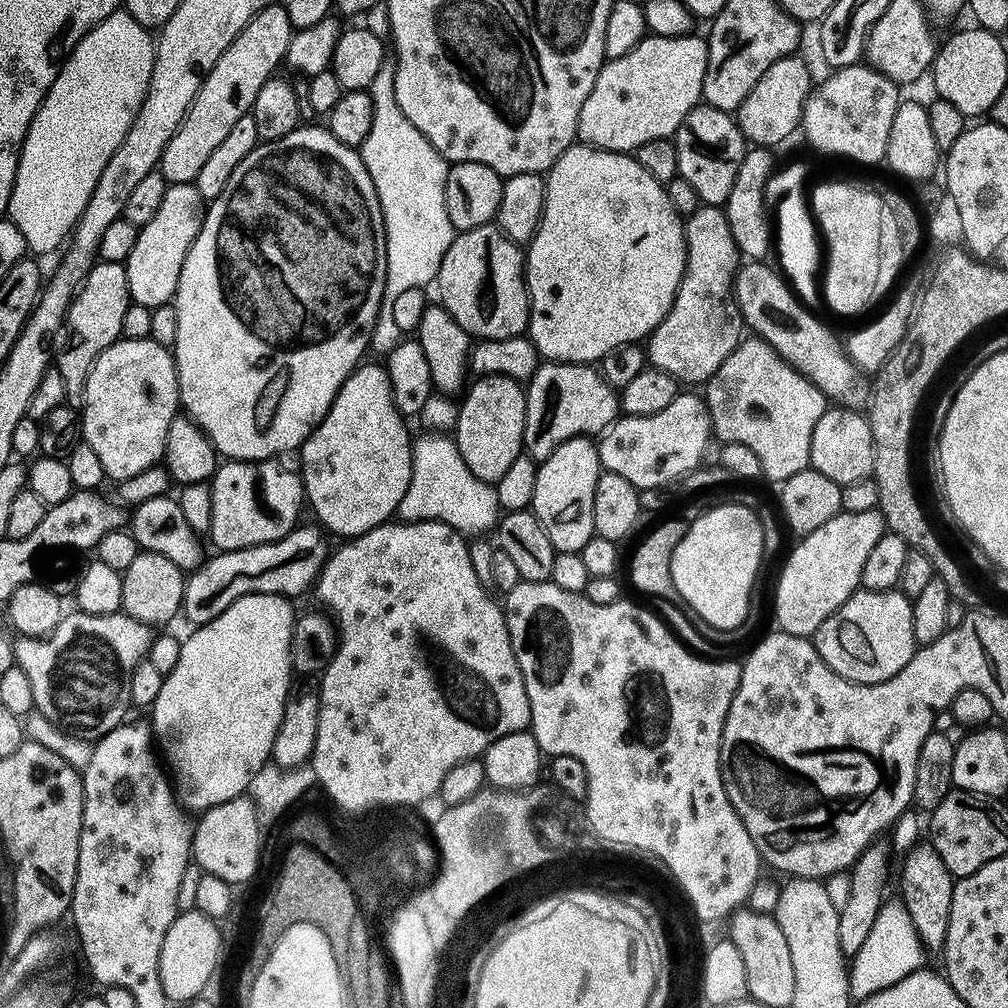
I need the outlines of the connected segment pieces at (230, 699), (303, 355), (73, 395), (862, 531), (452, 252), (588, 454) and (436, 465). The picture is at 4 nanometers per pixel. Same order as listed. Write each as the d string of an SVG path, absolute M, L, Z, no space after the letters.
M250 594L238 598L238 602L231 604L218 618L214 618L209 624L201 624L187 637L183 637L180 653L178 654L178 666L167 672L164 678L164 685L158 694L158 698L150 705L152 720L150 727L158 741L159 751L164 751L163 759L168 759L167 767L170 769L171 779L174 781L174 791L183 807L188 810L197 808L203 810L212 808L235 796L245 795L248 791L248 784L254 778L255 772L265 764L269 763L272 755L272 743L280 729L280 723L284 717L284 703L288 700L288 690L293 683L294 669L292 665L292 628L296 622L297 613L292 613L293 601L287 596L275 596L274 594Z
M298 126L277 140L257 143L233 166L224 189L207 205L198 238L186 254L174 303L178 314L178 338L174 345L180 404L208 435L217 453L228 460L271 460L283 452L295 453L324 420L346 378L365 359L372 342L372 327L380 313L386 282L386 230L383 210L374 182L355 147L344 145L327 127Z
M97 262L80 285L68 313L64 316L64 327L59 333L60 349L55 349L54 366L66 382L66 402L71 408L84 407L84 391L94 362L105 350L121 339L122 318L126 314L130 297L124 264Z
M840 511L830 522L818 526L788 556L776 584L776 620L783 631L811 637L822 621L845 604L860 588L862 566L874 542L884 535L886 525L880 511L850 514Z
M491 223L474 229L466 229L453 235L452 245L442 258L442 266L434 281L434 288L440 291L438 302L466 330L469 336L480 340L497 340L511 336L525 335L528 327L528 282L526 279L526 256L521 245L516 244L499 227Z
M575 436L572 440L562 442L547 456L539 461L534 482L534 494L530 505L531 511L536 513L538 522L550 534L550 542L556 547L557 552L580 552L586 542L594 535L594 486L598 486L601 474L600 450L589 437Z
M426 432L413 441L411 480L397 508L403 523L438 520L461 534L480 536L491 531L499 521L500 507L493 485L474 478L462 461L455 441L440 432Z

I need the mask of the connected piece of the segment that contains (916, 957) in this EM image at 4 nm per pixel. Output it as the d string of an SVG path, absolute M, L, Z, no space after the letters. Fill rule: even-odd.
M883 903L862 948L858 950L856 956L851 957L848 973L851 995L856 1000L865 1000L870 994L902 982L902 978L925 967L924 955L926 955L924 943L914 930L914 922L910 922L910 914L904 909L903 903ZM900 928L904 928L904 933L901 934L900 940L896 940Z

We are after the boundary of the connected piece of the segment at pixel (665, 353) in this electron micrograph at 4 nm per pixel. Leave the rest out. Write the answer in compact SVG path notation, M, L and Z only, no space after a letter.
M701 206L693 216L687 217L684 226L684 245L686 246L686 262L682 282L676 291L670 310L662 318L662 322L646 340L646 360L649 365L666 374L670 374L681 385L700 384L712 379L722 362L740 345L742 333L746 325L740 316L740 308L736 304L734 285L736 274L742 264L740 252L736 249L732 222L729 213L720 206Z

